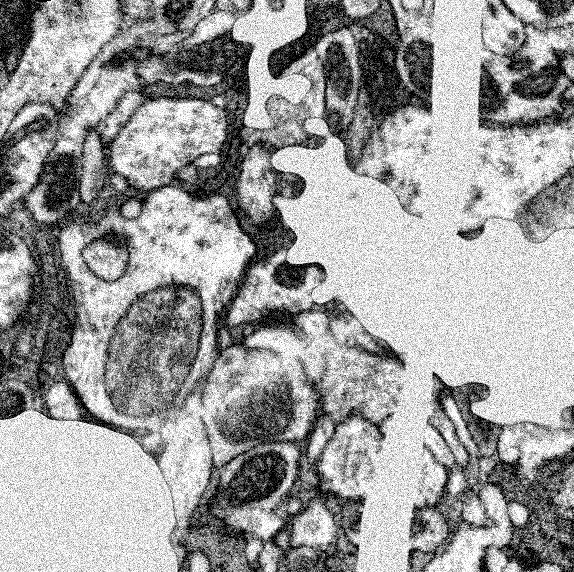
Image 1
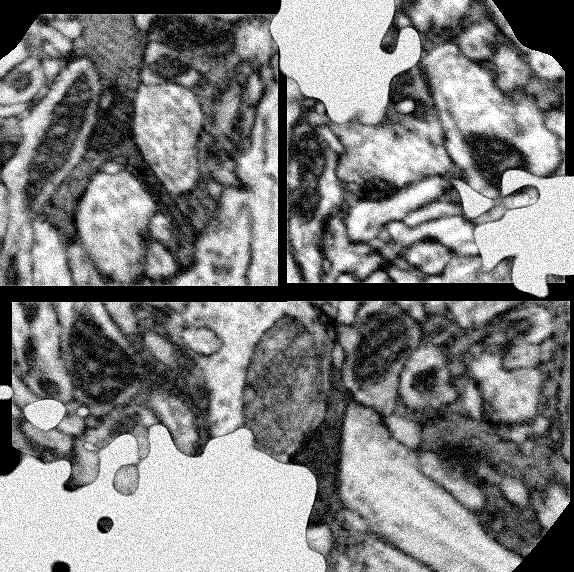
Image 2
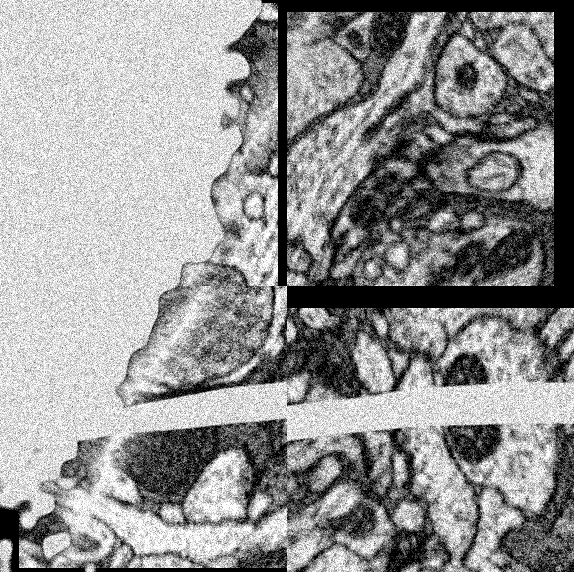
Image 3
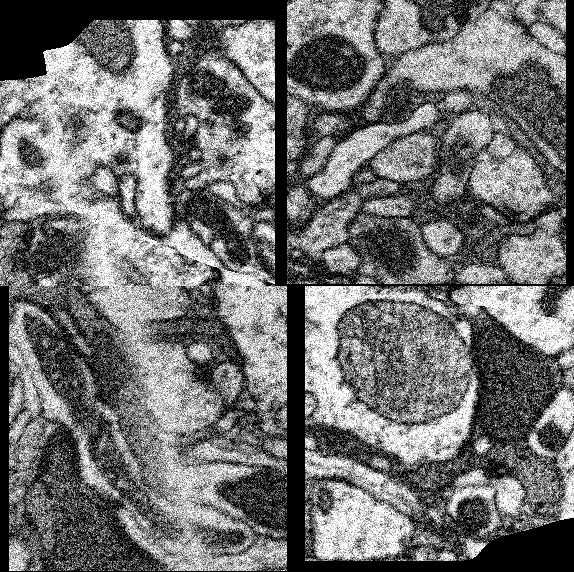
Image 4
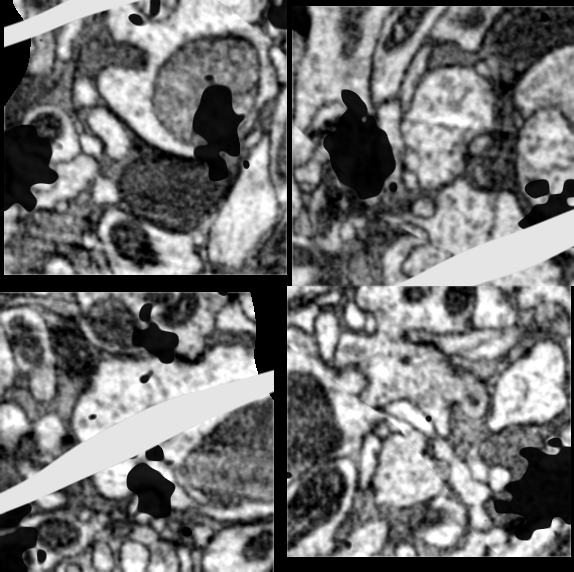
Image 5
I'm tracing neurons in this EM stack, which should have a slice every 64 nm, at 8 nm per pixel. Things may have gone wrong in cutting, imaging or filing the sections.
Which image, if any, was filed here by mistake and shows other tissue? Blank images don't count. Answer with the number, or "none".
none

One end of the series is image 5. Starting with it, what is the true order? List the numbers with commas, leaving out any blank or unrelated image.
5, 1, 2, 4, 3

